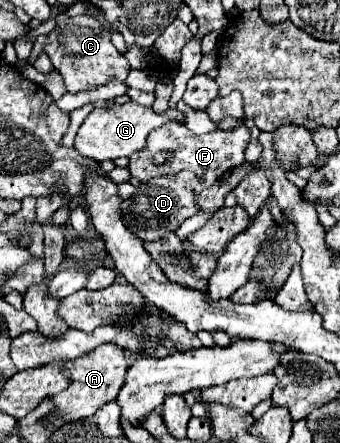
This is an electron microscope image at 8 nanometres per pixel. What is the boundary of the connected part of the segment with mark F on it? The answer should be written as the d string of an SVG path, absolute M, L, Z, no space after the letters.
M169 121L147 137L145 149L141 149L129 157L129 171L141 183L149 181L153 177L159 177L159 175L165 177L165 175L187 173L187 181L197 195L197 193L201 193L201 189L207 189L209 185L219 181L229 169L245 163L245 147L247 147L249 139L251 139L251 135L249 135L249 129L245 127L245 123L237 123L237 127L231 131L213 131L213 133L205 133L205 135L195 135L183 123Z

